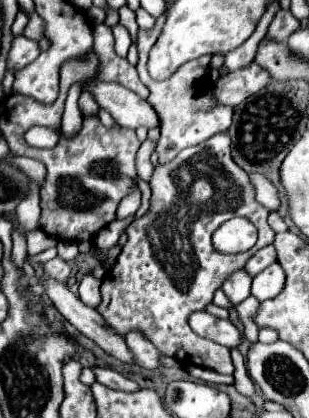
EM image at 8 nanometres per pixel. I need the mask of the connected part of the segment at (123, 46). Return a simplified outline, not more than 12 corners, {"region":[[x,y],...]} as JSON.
{"region":[[118,23],[112,26],[116,54],[126,58],[132,44],[128,30]]}

